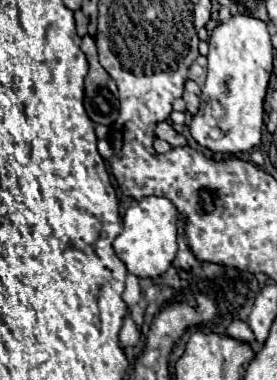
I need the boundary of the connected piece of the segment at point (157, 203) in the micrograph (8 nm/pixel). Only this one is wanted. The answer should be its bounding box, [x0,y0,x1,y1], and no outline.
[114,197,178,279]

